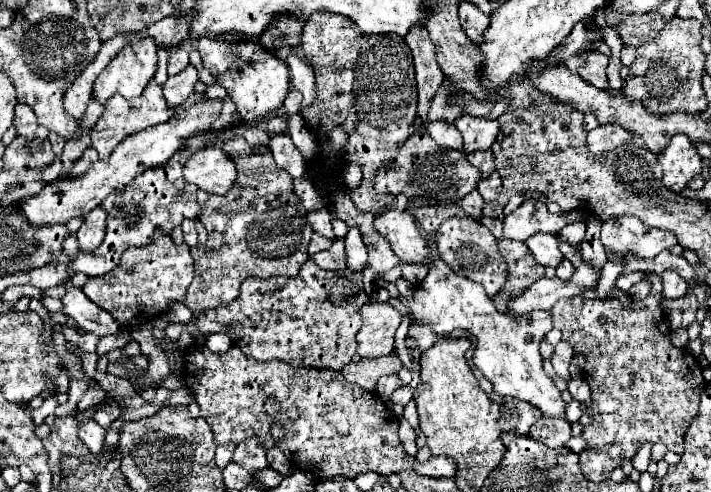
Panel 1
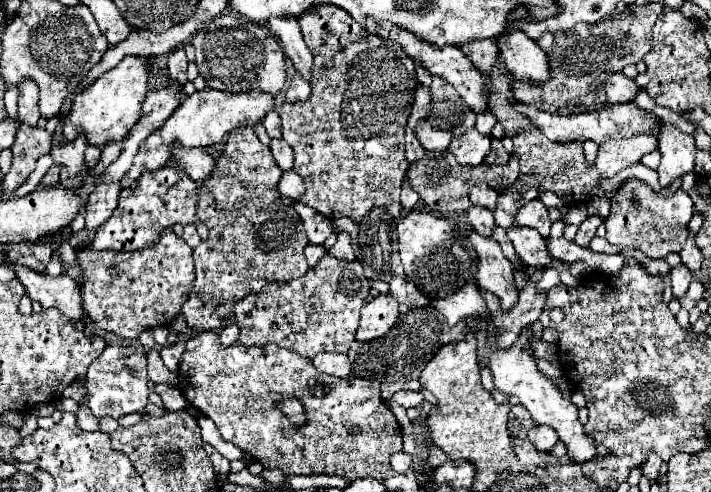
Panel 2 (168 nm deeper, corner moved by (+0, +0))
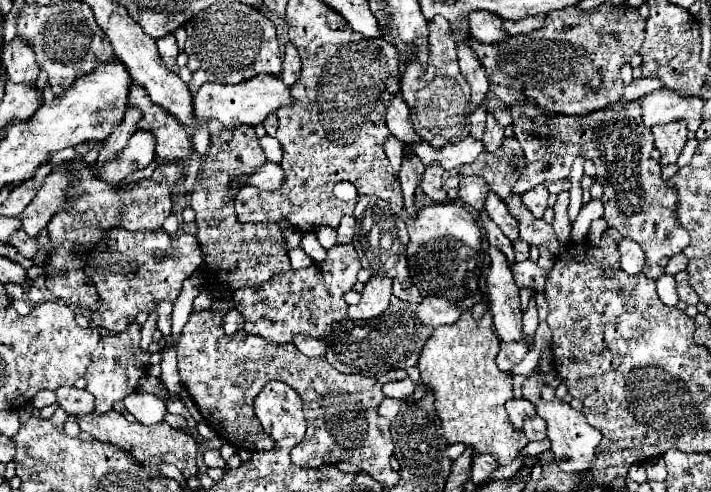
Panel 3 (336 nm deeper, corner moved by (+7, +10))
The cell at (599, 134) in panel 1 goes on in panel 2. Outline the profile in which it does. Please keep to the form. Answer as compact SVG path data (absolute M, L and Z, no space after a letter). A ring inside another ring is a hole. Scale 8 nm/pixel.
M652 136L608 138L598 144L598 156L594 164L602 174L606 174L606 178L612 178L630 164L640 162L640 158L646 152L652 152L654 148L656 148L656 140Z

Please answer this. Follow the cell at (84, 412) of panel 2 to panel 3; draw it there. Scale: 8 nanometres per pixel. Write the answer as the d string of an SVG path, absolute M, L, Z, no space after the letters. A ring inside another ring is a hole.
M59 388L57 392L57 404L69 414L69 416L79 416L79 414L89 414L93 412L93 396L87 390L79 388Z

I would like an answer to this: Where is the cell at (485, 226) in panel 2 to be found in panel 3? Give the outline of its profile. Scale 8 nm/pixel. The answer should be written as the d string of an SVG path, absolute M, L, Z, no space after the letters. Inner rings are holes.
M481 212L481 222L483 222L483 226L485 226L485 234L487 234L489 244L495 246L495 248L499 248L499 250L507 256L509 266L513 268L513 264L515 264L515 252L513 252L513 244L511 244L511 240L507 240L507 238L501 234L501 230L493 224L491 218L485 216L485 212Z

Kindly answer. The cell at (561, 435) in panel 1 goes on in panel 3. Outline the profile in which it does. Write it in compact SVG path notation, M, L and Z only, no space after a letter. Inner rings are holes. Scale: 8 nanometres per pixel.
M531 416L525 420L523 424L523 432L525 436L533 442L533 440L545 440L547 438L547 428L545 428L545 420L539 416Z

